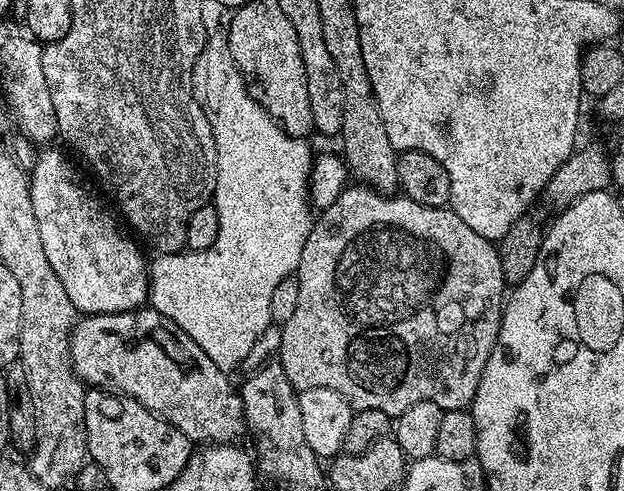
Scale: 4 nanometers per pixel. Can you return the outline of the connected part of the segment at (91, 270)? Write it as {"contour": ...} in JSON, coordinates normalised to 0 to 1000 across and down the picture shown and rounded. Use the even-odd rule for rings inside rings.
{"contour":[[[80,301],[66,303],[66,305],[71,305],[71,308],[67,308],[66,314],[59,318],[58,334],[53,338],[53,342],[48,342],[48,375],[46,375],[48,409],[50,409],[51,415],[54,415],[54,438],[56,438],[56,446],[61,448],[63,481],[64,481],[64,487],[67,487],[69,511],[74,513],[75,527],[80,530],[80,544],[87,546],[88,560],[93,562],[93,566],[99,574],[101,585],[106,587],[106,597],[111,603],[115,621],[119,623],[119,627],[130,642],[135,642],[135,644],[139,644],[139,642],[144,642],[144,640],[194,640],[196,635],[202,635],[204,631],[223,631],[223,629],[226,629],[226,625],[229,625],[232,621],[232,617],[236,617],[239,613],[237,570],[239,570],[239,564],[240,564],[240,542],[239,542],[239,536],[236,532],[231,536],[231,517],[229,517],[228,511],[223,509],[221,503],[218,503],[220,487],[216,483],[212,483],[213,487],[212,485],[204,485],[204,481],[199,479],[196,470],[192,470],[191,456],[186,454],[184,448],[179,446],[178,440],[173,438],[170,430],[167,430],[165,415],[160,413],[159,407],[154,405],[152,399],[147,397],[146,391],[141,389],[139,383],[135,381],[133,375],[128,373],[125,365],[122,365],[122,346],[120,346],[119,340],[114,338],[112,332],[109,332],[109,322],[107,322],[106,316],[101,314],[99,308],[96,308],[96,305],[74,305],[74,303],[80,303]]]}

